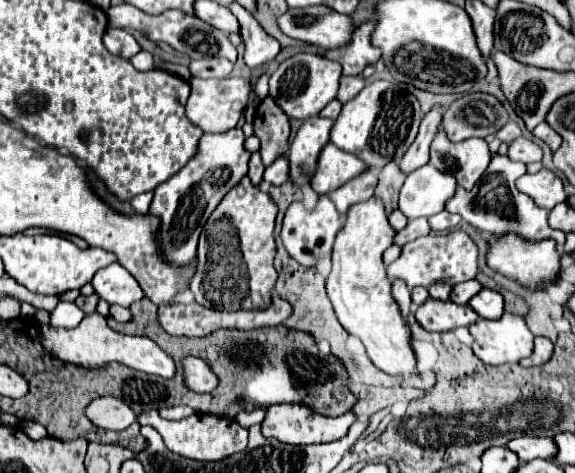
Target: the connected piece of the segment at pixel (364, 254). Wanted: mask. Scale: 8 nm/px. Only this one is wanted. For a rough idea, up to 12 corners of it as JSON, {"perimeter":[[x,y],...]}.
{"perimeter":[[376,197],[336,235],[326,291],[390,375],[416,373],[382,253],[406,217]]}

